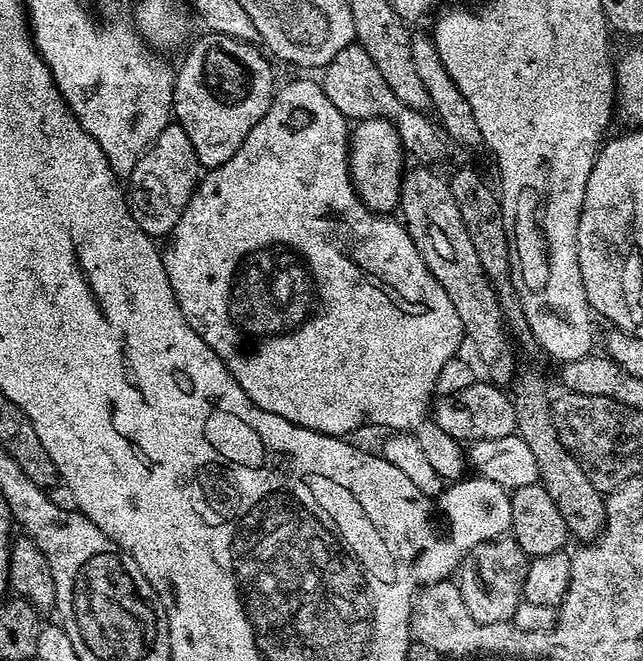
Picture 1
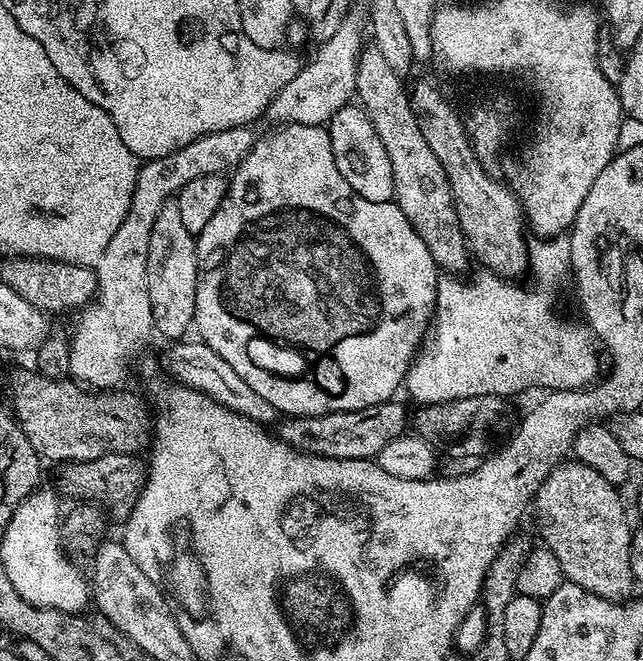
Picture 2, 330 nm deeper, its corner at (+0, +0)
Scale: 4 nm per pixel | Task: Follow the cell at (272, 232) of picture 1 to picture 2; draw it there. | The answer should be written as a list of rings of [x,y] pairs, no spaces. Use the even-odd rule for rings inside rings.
[[[286,124],[286,125],[283,125],[283,126],[280,126],[280,127],[277,127],[277,128],[276,128],[276,129],[275,129],[275,130],[276,130],[276,131],[277,131],[277,132],[272,132],[272,133],[270,133],[270,134],[269,134],[269,136],[264,136],[264,137],[262,137],[262,136],[260,136],[260,137],[259,137],[259,139],[257,139],[257,140],[256,140],[256,141],[255,141],[255,144],[254,144],[254,145],[253,145],[253,147],[252,147],[252,148],[251,148],[251,149],[250,149],[250,151],[249,151],[249,152],[248,152],[248,153],[246,153],[246,154],[245,154],[245,156],[244,156],[244,159],[243,159],[243,160],[242,160],[242,161],[240,161],[240,163],[239,163],[239,164],[237,164],[237,165],[236,165],[236,166],[235,166],[235,168],[234,168],[234,171],[233,171],[233,172],[232,172],[232,173],[231,173],[231,176],[230,176],[230,179],[229,179],[229,180],[228,180],[228,193],[227,193],[227,194],[226,194],[226,198],[222,198],[222,206],[218,206],[218,210],[217,210],[217,212],[215,212],[215,213],[214,213],[214,218],[210,218],[210,222],[206,222],[206,226],[205,226],[205,227],[204,227],[204,228],[203,228],[203,229],[202,229],[202,230],[201,230],[201,231],[200,231],[200,233],[199,233],[199,234],[198,234],[198,235],[197,235],[197,236],[196,236],[196,257],[197,257],[197,258],[198,258],[198,274],[197,274],[197,275],[196,275],[196,319],[195,319],[195,321],[194,321],[194,328],[195,328],[195,331],[197,331],[197,330],[198,330],[198,331],[200,331],[200,336],[199,336],[199,339],[200,339],[200,340],[201,340],[201,341],[202,341],[202,343],[204,343],[204,344],[205,344],[205,345],[206,345],[206,346],[210,346],[210,350],[214,350],[214,354],[218,354],[218,358],[226,358],[226,362],[230,362],[230,367],[232,367],[232,368],[233,368],[233,369],[234,369],[234,370],[235,370],[235,372],[236,372],[236,373],[238,373],[238,378],[242,378],[242,382],[246,382],[246,386],[250,386],[250,387],[251,387],[251,388],[252,388],[252,389],[253,389],[253,390],[254,390],[254,391],[255,391],[255,392],[256,392],[256,393],[258,393],[258,394],[259,394],[259,395],[260,395],[260,396],[261,396],[261,397],[262,397],[262,398],[266,398],[266,402],[270,402],[270,406],[274,406],[274,407],[275,407],[275,408],[277,408],[277,410],[278,410],[278,411],[280,411],[280,413],[282,413],[282,414],[283,414],[283,415],[284,415],[284,416],[285,416],[285,417],[288,417],[288,418],[295,418],[295,417],[298,417],[298,416],[325,416],[325,415],[326,415],[326,414],[330,414],[330,413],[331,413],[331,412],[345,412],[345,411],[346,411],[346,410],[362,410],[362,409],[363,409],[363,408],[365,408],[365,407],[366,407],[366,406],[374,406],[374,405],[375,405],[375,404],[381,404],[381,403],[382,403],[382,401],[383,401],[383,400],[390,400],[390,399],[393,399],[393,397],[395,397],[395,396],[396,396],[396,395],[397,395],[397,394],[396,394],[396,393],[395,393],[395,392],[396,392],[396,391],[398,391],[398,390],[399,390],[399,391],[401,391],[401,388],[402,388],[402,385],[403,385],[403,382],[404,382],[404,375],[406,375],[406,373],[408,373],[408,368],[409,368],[409,367],[410,367],[410,366],[411,366],[411,365],[412,365],[412,362],[413,362],[413,360],[415,360],[415,359],[416,359],[416,357],[417,357],[417,355],[418,355],[418,353],[419,353],[419,351],[420,351],[420,349],[421,349],[421,347],[422,347],[422,345],[423,345],[423,343],[424,343],[424,341],[425,341],[425,339],[426,339],[426,337],[427,337],[427,336],[428,336],[428,335],[429,335],[429,332],[430,332],[430,325],[431,325],[431,323],[432,323],[432,313],[433,313],[433,311],[434,311],[434,309],[435,309],[435,307],[436,307],[436,281],[437,281],[437,279],[438,279],[438,265],[436,265],[436,263],[435,263],[435,262],[434,262],[434,258],[433,258],[433,257],[432,257],[432,255],[431,255],[431,254],[430,254],[430,250],[426,250],[426,242],[422,242],[422,238],[421,238],[421,237],[420,237],[420,235],[419,235],[419,234],[417,234],[417,232],[415,232],[415,230],[413,230],[413,229],[412,229],[412,224],[411,224],[411,222],[410,222],[410,221],[408,221],[408,219],[407,219],[407,218],[406,218],[406,214],[402,214],[402,210],[401,210],[401,209],[400,209],[400,207],[398,207],[398,205],[397,205],[397,204],[395,204],[395,202],[393,202],[393,201],[392,201],[392,200],[387,200],[387,201],[386,201],[386,202],[366,202],[366,198],[362,198],[362,197],[361,197],[361,196],[360,196],[360,195],[359,195],[359,194],[357,194],[357,192],[356,192],[356,191],[354,191],[354,190],[353,190],[353,188],[352,188],[352,187],[351,187],[351,186],[350,186],[350,182],[346,182],[346,178],[342,178],[342,170],[338,170],[338,162],[334,162],[334,150],[333,150],[333,149],[332,149],[332,147],[331,147],[331,146],[330,146],[330,134],[329,134],[329,133],[328,133],[328,130],[327,130],[327,127],[324,127],[324,126],[318,126],[318,125],[300,125],[300,124]],[[252,343],[256,343],[256,344],[272,344],[272,348],[273,348],[273,350],[274,350],[274,351],[276,351],[276,352],[280,352],[280,351],[282,351],[282,350],[283,350],[283,348],[285,348],[285,350],[286,350],[286,351],[288,351],[288,352],[292,352],[292,368],[293,368],[293,370],[294,370],[294,371],[296,371],[296,372],[300,372],[300,376],[279,376],[279,374],[278,374],[278,373],[276,373],[276,372],[271,372],[271,370],[270,370],[270,369],[268,369],[268,368],[267,368],[267,366],[266,366],[266,365],[264,365],[264,364],[259,364],[259,362],[258,362],[258,361],[256,361],[256,360],[255,360],[255,358],[254,358],[254,357],[252,357]]]

